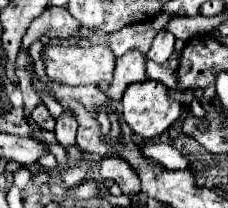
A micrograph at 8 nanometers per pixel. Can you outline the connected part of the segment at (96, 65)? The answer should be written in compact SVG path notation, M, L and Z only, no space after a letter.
M46 46L42 62L48 78L60 84L100 84L110 82L116 56L108 46Z

